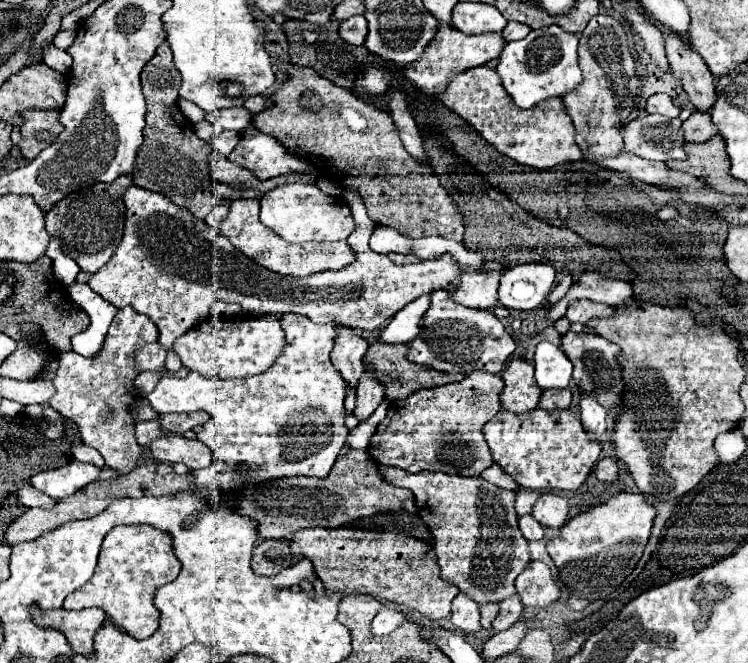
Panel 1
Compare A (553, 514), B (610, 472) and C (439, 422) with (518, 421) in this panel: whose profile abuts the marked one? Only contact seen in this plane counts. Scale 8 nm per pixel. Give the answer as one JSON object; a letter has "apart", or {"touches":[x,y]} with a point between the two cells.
{"A":{"touches":[549,490]},"B":{"touches":[595,465]},"C":{"touches":[485,439]}}

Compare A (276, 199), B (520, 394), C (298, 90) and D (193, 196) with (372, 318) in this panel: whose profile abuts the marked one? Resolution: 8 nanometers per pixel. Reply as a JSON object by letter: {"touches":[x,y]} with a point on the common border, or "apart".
{"A":{"touches":[351,216]},"B":"apart","C":{"touches":[363,204]},"D":{"touches":[169,200]}}

